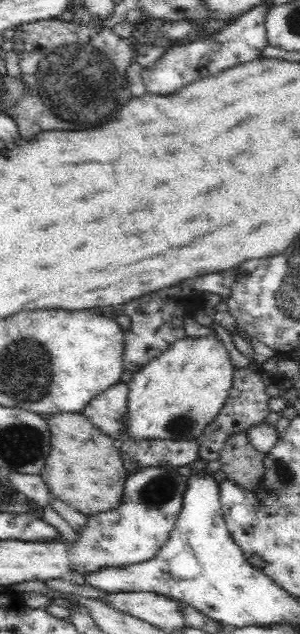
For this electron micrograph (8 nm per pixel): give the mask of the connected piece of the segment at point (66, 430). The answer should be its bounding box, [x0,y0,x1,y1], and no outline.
[40,413,128,516]

